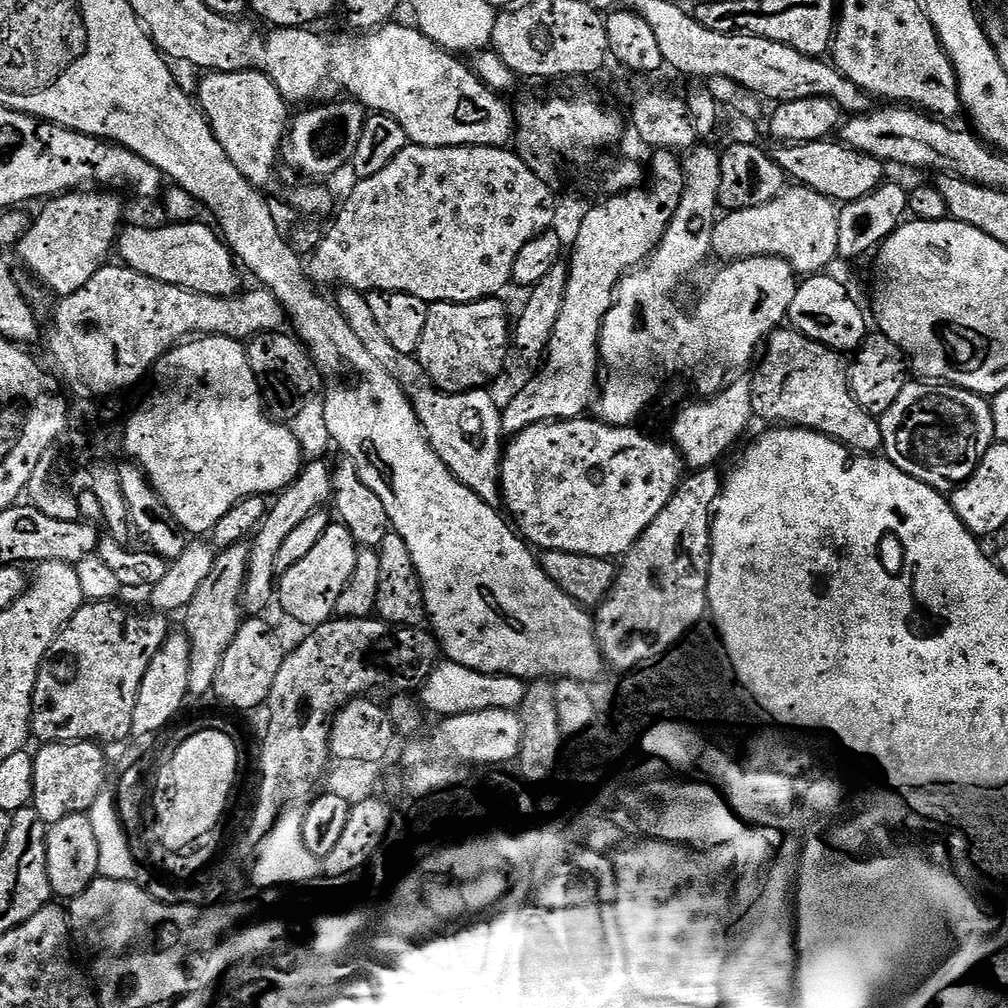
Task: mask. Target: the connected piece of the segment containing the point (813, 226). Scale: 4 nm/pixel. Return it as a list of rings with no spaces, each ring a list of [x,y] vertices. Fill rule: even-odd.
[[[788,186],[785,187],[783,192],[777,192],[771,200],[762,202],[761,204],[750,206],[749,208],[734,208],[723,213],[724,217],[717,222],[716,225],[711,225],[710,228],[710,248],[717,252],[720,256],[728,256],[724,258],[743,258],[745,256],[755,256],[761,250],[768,250],[771,244],[796,244],[796,260],[794,259],[794,264],[797,269],[809,268],[807,271],[812,274],[820,274],[825,271],[824,268],[832,259],[837,259],[838,256],[838,218],[840,217],[838,211],[837,201],[831,200],[828,196],[823,196],[822,194],[815,192],[813,188],[806,188],[803,186]]]

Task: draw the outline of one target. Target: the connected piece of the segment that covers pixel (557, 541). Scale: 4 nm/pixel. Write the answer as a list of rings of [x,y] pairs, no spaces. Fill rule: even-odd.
[[[599,418],[588,419],[550,420],[541,424],[530,424],[521,429],[520,432],[515,433],[507,441],[506,447],[503,449],[500,457],[500,495],[502,504],[503,507],[508,507],[509,513],[507,512],[507,515],[514,521],[515,527],[533,545],[540,544],[539,546],[544,548],[569,548],[572,552],[589,552],[592,555],[613,554],[612,552],[618,551],[619,548],[627,550],[636,543],[637,537],[648,527],[649,522],[656,515],[657,511],[666,506],[666,502],[681,483],[680,468],[682,469],[682,457],[674,443],[666,442],[666,444],[663,444],[662,441],[655,440],[654,437],[647,436],[644,432],[639,432],[639,427],[636,426],[617,426],[615,424],[605,424]]]

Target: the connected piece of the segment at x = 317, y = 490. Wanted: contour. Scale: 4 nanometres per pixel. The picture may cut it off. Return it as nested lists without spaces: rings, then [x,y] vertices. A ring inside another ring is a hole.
[[[320,460],[308,461],[301,467],[290,483],[281,489],[273,499],[269,512],[264,518],[263,524],[256,529],[252,546],[247,553],[246,575],[242,585],[242,596],[249,600],[254,607],[260,608],[268,599],[273,599],[274,585],[278,580],[278,567],[275,562],[275,554],[281,541],[291,531],[294,524],[301,519],[303,512],[308,512],[316,503],[331,497],[331,469],[329,465]]]

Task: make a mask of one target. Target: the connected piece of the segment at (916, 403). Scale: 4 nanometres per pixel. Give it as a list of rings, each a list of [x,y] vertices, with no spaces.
[[[912,378],[908,385],[898,394],[898,400],[879,417],[882,430],[883,447],[892,451],[893,457],[901,461],[913,460],[951,482],[959,482],[968,477],[976,469],[976,463],[986,454],[986,450],[997,439],[992,405],[981,393],[971,387],[959,388],[956,384],[937,383],[932,378]]]

